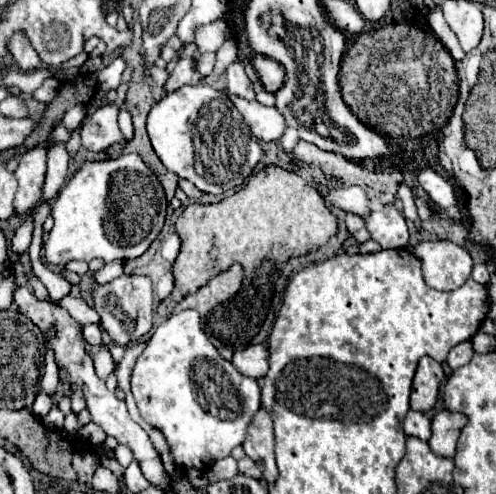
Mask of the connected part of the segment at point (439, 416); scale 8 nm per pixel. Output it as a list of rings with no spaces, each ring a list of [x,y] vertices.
[[[448,409],[438,411],[432,419],[432,437],[428,441],[432,453],[440,457],[454,457],[458,437],[466,427],[466,423],[468,417],[464,413],[456,413]]]

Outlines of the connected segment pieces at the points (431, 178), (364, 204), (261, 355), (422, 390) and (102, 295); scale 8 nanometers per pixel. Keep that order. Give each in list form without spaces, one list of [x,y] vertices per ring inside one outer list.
[[[422,169],[418,173],[418,183],[422,183],[422,187],[430,195],[430,199],[434,199],[434,203],[438,203],[440,207],[444,207],[444,209],[458,207],[454,185],[446,177],[438,175],[434,169]]]
[[[360,187],[332,189],[328,193],[328,201],[330,201],[330,205],[334,205],[338,209],[344,209],[346,213],[354,213],[354,215],[360,215],[360,217],[368,217],[370,215],[368,195]]]
[[[252,345],[244,351],[236,351],[232,363],[242,371],[244,375],[250,375],[254,379],[260,379],[268,373],[268,349],[264,345]]]
[[[422,357],[414,375],[412,395],[410,395],[410,409],[414,411],[428,411],[436,405],[440,383],[444,379],[442,365],[432,357]]]
[[[122,275],[92,291],[92,307],[114,343],[128,345],[138,341],[152,329],[152,281],[142,275]]]

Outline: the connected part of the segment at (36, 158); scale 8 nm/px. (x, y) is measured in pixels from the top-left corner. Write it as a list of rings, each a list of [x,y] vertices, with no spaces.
[[[34,147],[26,151],[20,157],[20,165],[14,175],[18,179],[14,209],[18,215],[26,215],[26,211],[30,211],[30,207],[38,201],[42,189],[42,179],[46,175],[46,149]]]

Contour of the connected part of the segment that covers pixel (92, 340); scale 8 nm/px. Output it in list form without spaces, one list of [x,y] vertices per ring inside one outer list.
[[[84,325],[82,327],[82,337],[90,345],[100,345],[100,329],[96,325]]]

